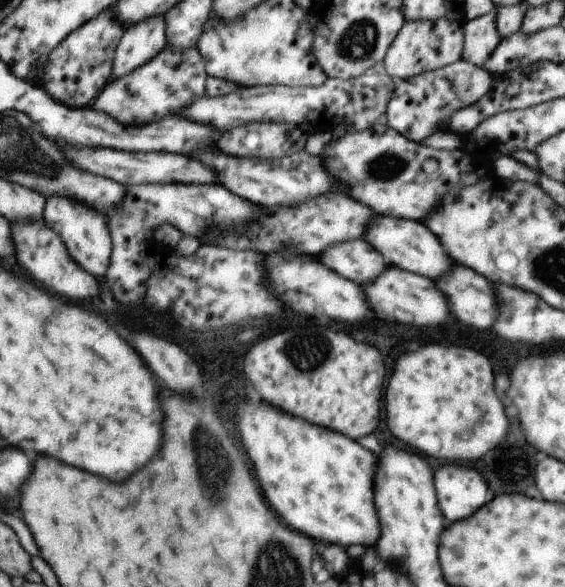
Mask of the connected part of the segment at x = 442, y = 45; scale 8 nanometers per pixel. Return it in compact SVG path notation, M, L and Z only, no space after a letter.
M462 20L405 21L383 57L385 72L396 81L418 76L462 59L464 39Z

